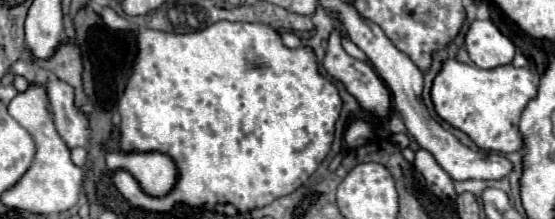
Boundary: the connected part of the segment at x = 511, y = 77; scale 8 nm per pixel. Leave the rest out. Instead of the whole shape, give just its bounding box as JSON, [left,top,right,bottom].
[432,60,534,154]

